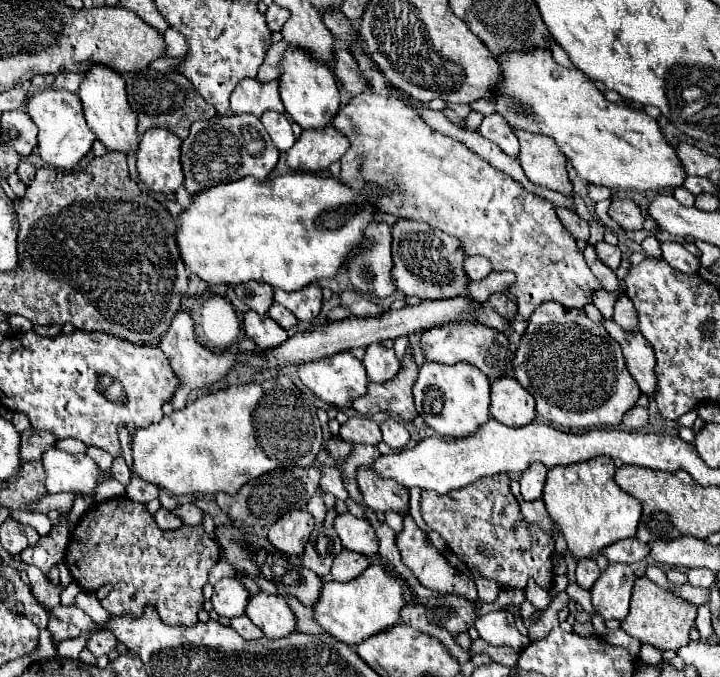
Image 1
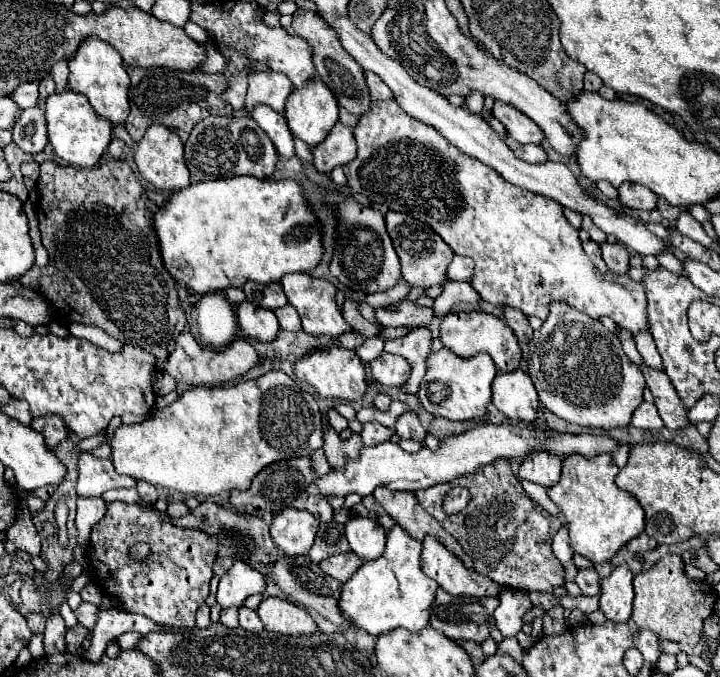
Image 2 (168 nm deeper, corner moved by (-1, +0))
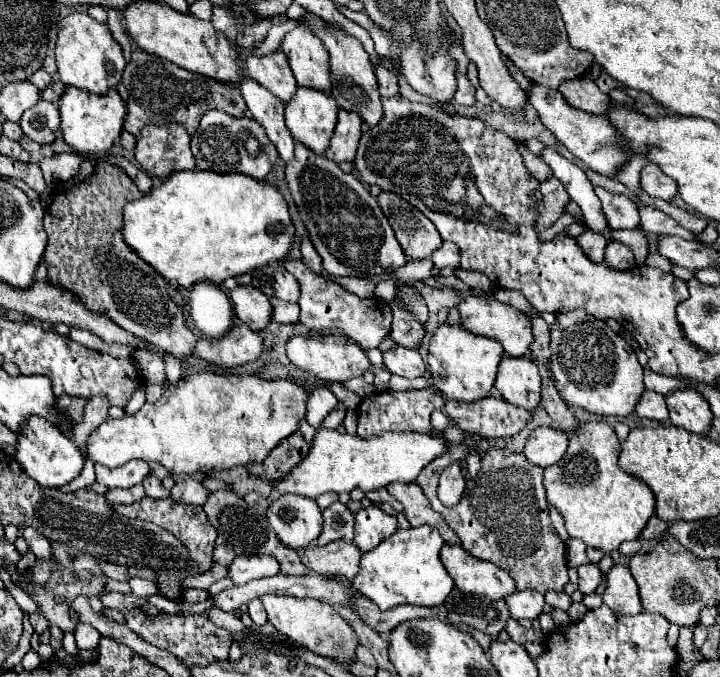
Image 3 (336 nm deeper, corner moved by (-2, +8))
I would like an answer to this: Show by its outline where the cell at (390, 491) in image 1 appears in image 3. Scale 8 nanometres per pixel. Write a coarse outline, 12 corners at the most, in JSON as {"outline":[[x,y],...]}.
{"outline":[[392,482],[386,490],[404,506],[410,526],[432,526],[446,544],[460,538],[432,512],[416,482]]}

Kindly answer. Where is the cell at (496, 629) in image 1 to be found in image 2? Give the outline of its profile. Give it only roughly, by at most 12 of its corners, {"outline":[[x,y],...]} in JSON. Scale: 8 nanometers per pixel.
{"outline":[[527,592],[499,596],[495,622],[503,636],[515,636],[533,608]]}

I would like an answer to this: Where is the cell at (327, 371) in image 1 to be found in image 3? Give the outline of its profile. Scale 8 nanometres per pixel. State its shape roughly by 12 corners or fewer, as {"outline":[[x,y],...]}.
{"outline":[[294,336],[296,368],[324,382],[346,382],[370,368],[364,350],[342,336]]}

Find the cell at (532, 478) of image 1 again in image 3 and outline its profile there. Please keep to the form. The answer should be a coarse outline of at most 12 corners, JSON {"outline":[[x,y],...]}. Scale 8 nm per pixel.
{"outline":[[538,426],[526,438],[530,464],[558,464],[568,448],[568,434]]}

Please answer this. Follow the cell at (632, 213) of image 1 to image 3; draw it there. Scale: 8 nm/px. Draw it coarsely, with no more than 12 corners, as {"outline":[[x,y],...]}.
{"outline":[[654,164],[642,168],[640,186],[652,198],[672,200],[676,182]]}

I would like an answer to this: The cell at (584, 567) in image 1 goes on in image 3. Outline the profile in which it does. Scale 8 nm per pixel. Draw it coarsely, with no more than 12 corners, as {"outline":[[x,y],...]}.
{"outline":[[596,564],[578,568],[582,594],[594,592],[602,582]]}

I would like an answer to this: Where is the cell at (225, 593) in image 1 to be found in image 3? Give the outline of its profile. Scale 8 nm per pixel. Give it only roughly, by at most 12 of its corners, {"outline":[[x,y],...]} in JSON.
{"outline":[[236,556],[228,578],[242,586],[276,576],[280,566],[272,556]]}

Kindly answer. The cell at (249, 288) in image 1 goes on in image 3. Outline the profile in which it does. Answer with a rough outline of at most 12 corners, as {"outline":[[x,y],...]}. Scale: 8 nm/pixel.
{"outline":[[280,262],[258,268],[252,286],[270,298],[298,302],[298,280]]}

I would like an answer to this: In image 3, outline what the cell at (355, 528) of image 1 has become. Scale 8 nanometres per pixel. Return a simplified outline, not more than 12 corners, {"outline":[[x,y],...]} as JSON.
{"outline":[[368,506],[356,514],[354,544],[374,550],[398,528],[396,516]]}

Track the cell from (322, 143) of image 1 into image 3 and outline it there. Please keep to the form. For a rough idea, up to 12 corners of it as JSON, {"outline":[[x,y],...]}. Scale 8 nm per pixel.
{"outline":[[340,110],[324,156],[336,164],[356,156],[362,120]]}

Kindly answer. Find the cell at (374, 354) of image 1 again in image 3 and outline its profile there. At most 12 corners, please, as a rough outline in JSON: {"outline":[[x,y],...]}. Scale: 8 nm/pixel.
{"outline":[[404,346],[384,352],[390,374],[418,378],[426,370],[420,352]]}

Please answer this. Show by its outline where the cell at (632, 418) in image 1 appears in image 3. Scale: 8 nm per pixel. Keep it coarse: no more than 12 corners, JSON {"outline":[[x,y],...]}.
{"outline":[[644,390],[636,404],[640,418],[668,420],[662,394]]}

